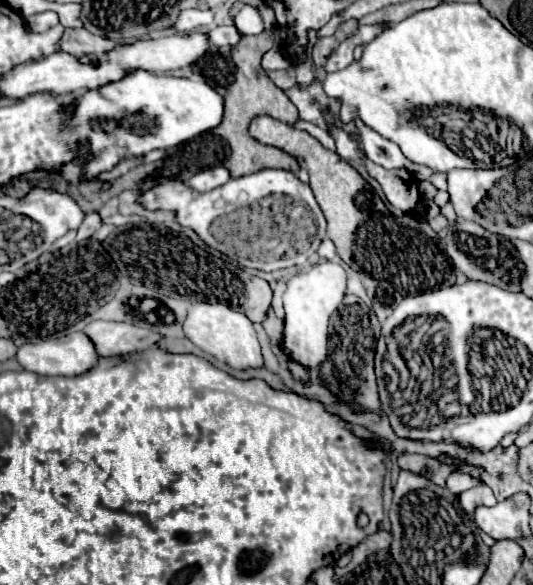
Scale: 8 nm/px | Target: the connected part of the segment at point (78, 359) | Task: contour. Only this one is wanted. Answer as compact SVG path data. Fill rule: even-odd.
M58 331L49 335L48 339L36 345L22 345L18 349L16 359L20 361L20 365L26 371L38 373L38 375L64 375L64 377L74 377L74 375L82 375L86 371L90 371L90 367L94 367L94 363L98 363L100 355L94 351L94 343L90 343L90 337L86 333L70 333L66 335L64 331Z

